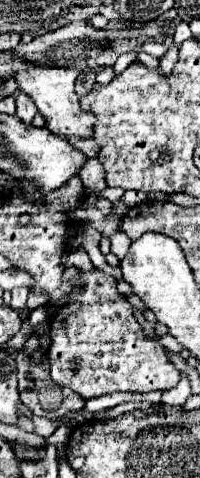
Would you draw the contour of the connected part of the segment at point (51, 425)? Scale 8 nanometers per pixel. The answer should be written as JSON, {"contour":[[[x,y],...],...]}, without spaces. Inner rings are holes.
{"contour":[[[31,417],[31,421],[33,421],[33,425],[35,425],[35,433],[37,435],[41,435],[41,437],[49,437],[53,431],[55,431],[55,427],[59,427],[61,423],[69,423],[69,425],[75,425],[73,421],[67,421],[67,419],[55,419],[55,421],[51,421],[51,419],[45,419],[45,417]]]}

